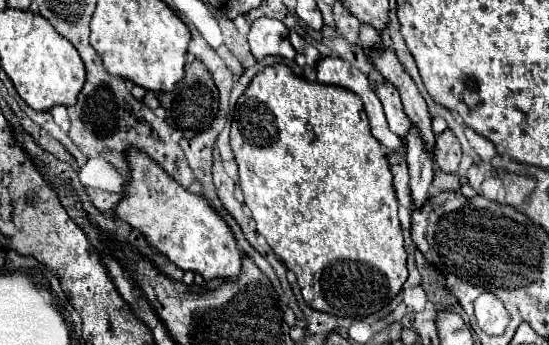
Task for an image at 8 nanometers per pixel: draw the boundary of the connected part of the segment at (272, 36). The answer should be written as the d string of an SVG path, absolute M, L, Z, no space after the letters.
M270 17L256 19L252 23L250 35L248 35L252 55L256 59L264 59L268 55L294 59L296 51L290 45L288 33L290 33L288 27L282 21L278 21L278 19L270 19Z

